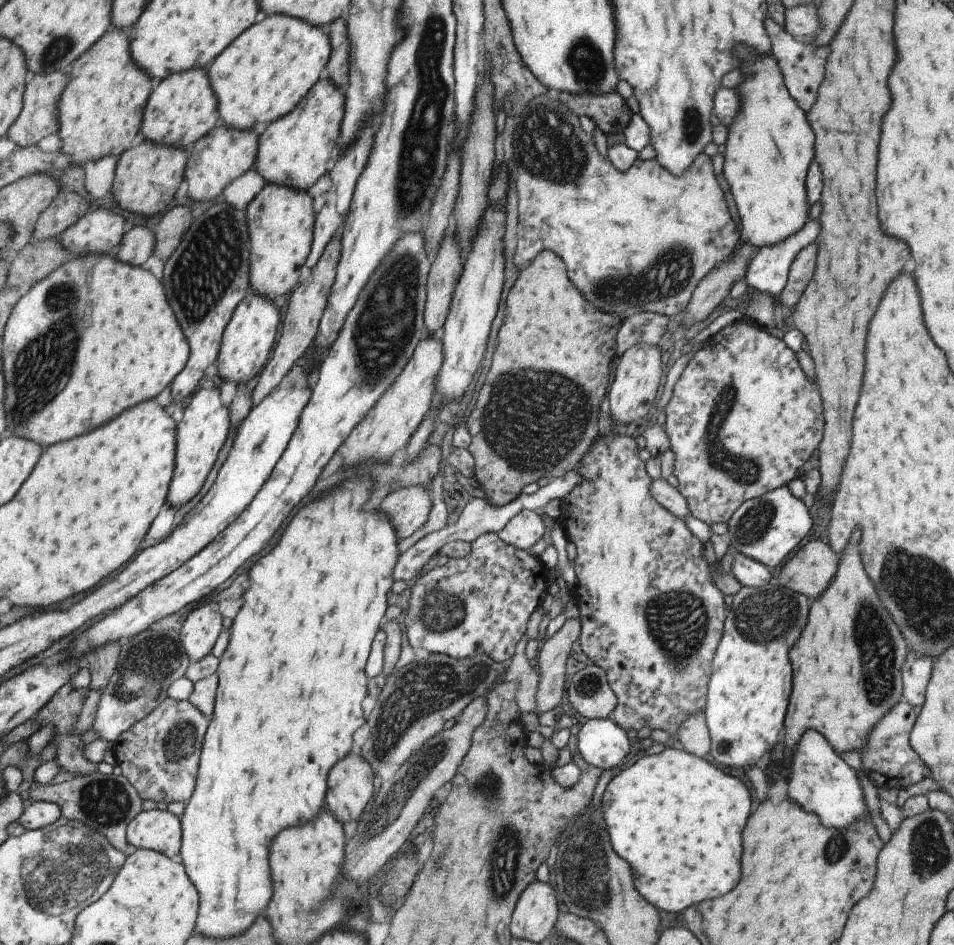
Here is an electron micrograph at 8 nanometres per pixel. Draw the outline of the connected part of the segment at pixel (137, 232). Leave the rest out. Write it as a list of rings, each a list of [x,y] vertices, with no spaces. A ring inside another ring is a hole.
[[[134,226],[127,232],[115,254],[117,261],[134,267],[143,266],[154,255],[155,233],[145,226]]]

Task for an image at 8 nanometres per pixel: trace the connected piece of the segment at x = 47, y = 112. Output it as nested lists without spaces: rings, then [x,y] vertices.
[[[63,71],[35,75],[29,78],[24,94],[24,107],[17,122],[10,128],[8,137],[19,147],[39,145],[45,137],[57,135],[60,129],[58,106],[63,91],[70,81],[70,74]]]

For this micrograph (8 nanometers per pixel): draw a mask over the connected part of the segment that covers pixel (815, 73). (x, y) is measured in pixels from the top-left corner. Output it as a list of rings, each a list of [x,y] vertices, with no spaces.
[[[769,16],[763,18],[763,26],[765,26],[765,34],[771,42],[771,56],[776,60],[780,73],[782,74],[785,88],[789,96],[799,104],[799,108],[805,112],[807,108],[811,108],[815,94],[817,94],[817,86],[823,78],[823,64],[825,64],[825,56],[827,56],[827,47],[815,47],[813,44],[799,44],[795,42],[792,36],[777,26]]]

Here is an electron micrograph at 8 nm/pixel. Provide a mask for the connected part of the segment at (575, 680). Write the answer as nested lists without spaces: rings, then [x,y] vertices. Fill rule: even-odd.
[[[589,662],[585,664],[585,668],[567,677],[564,700],[567,707],[574,708],[587,719],[607,719],[617,704],[616,696],[608,685],[603,669]]]

